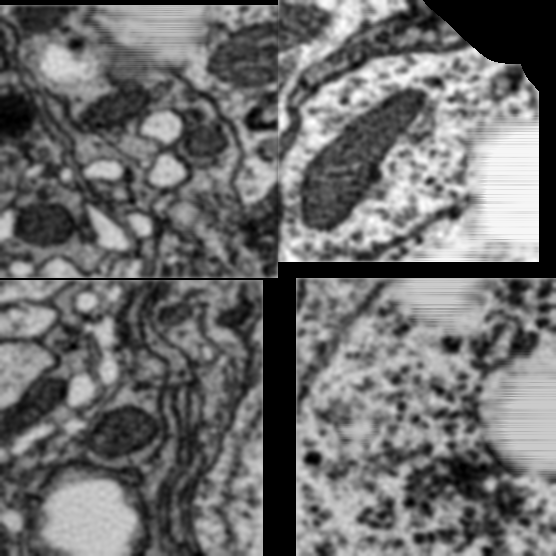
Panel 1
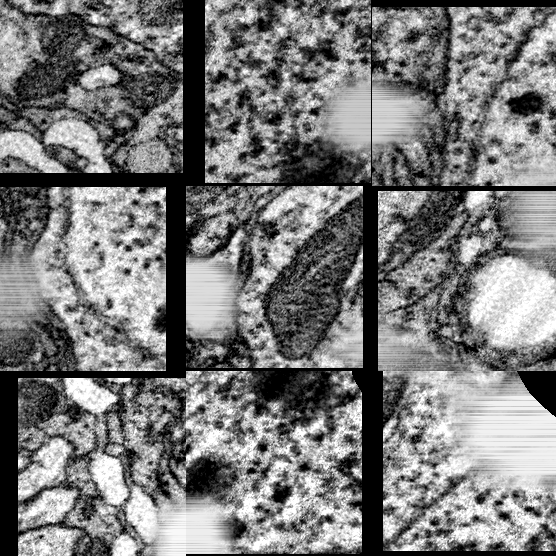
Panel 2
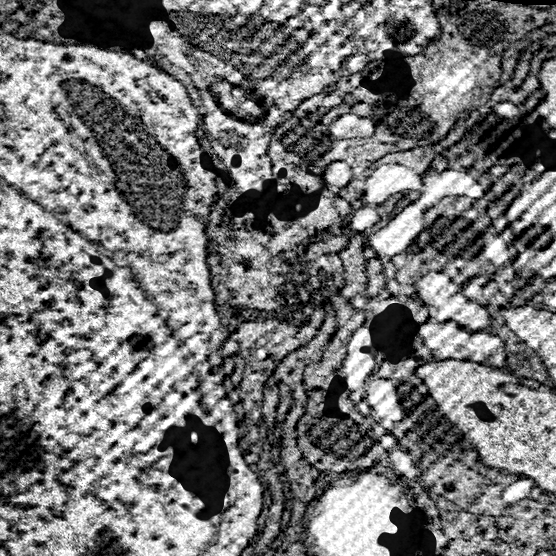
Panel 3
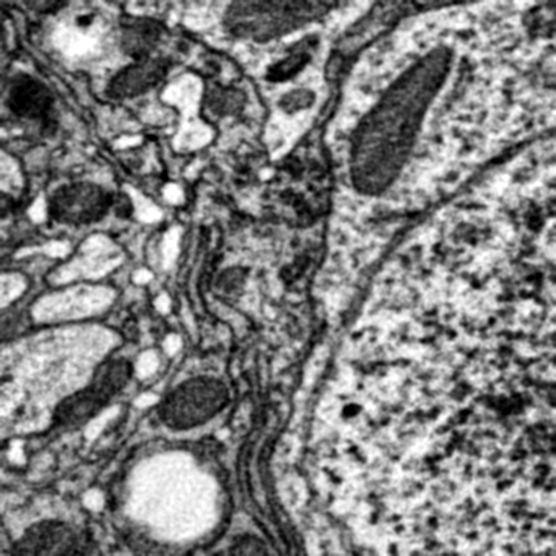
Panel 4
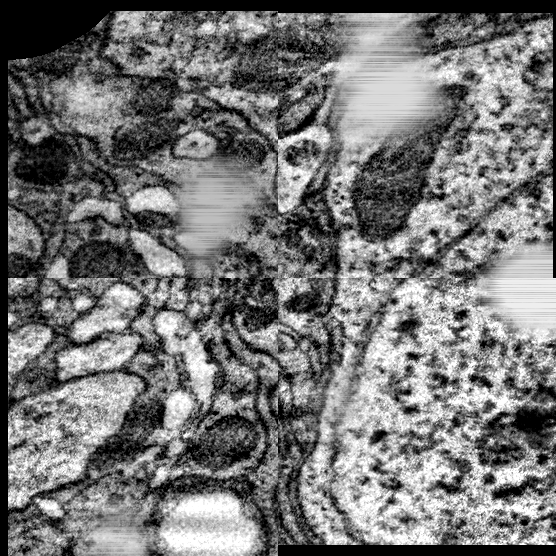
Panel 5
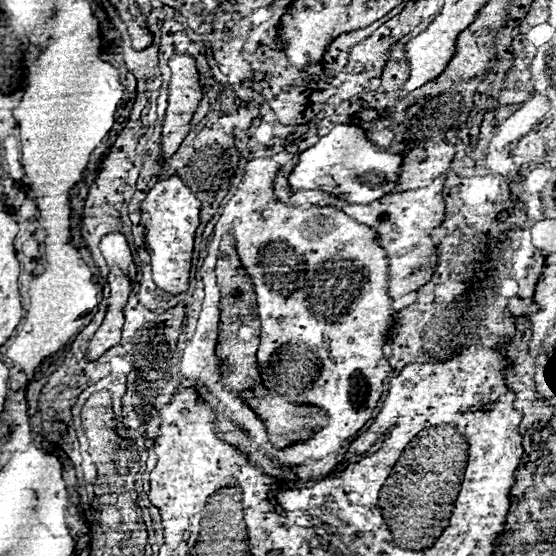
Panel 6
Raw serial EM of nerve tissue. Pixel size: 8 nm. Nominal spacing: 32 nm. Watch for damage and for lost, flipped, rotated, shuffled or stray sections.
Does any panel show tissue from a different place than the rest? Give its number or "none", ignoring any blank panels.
6

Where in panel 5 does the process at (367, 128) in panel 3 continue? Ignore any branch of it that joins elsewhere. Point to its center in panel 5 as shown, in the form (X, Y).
(201, 145)

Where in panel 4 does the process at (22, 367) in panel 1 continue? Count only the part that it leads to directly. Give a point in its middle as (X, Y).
(12, 389)

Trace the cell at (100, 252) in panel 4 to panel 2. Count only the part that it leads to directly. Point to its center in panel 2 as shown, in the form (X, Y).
(48, 466)

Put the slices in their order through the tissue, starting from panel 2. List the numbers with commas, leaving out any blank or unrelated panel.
2, 3, 5, 1, 4

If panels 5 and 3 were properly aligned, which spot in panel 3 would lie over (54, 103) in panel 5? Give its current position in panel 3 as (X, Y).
(486, 76)

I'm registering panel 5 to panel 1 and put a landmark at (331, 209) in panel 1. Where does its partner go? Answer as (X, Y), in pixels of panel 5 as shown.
(388, 219)

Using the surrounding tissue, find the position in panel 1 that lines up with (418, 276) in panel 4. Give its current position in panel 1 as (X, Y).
(393, 332)

